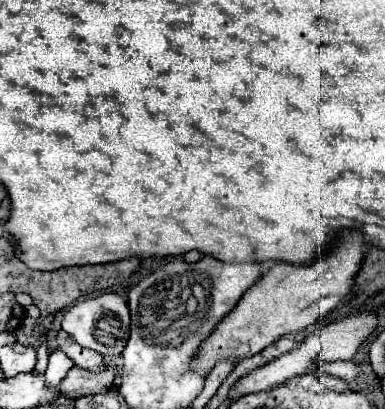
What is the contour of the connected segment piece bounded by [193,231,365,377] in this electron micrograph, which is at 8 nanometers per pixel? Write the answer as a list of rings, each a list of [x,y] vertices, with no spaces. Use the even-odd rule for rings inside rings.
[[[353,231],[341,237],[337,249],[331,255],[319,257],[315,263],[273,263],[269,271],[265,271],[263,277],[253,287],[249,287],[249,291],[245,291],[237,307],[233,307],[233,311],[225,315],[221,323],[217,323],[217,331],[213,331],[213,335],[201,343],[201,351],[197,351],[197,363],[193,363],[193,367],[197,367],[197,371],[207,377],[217,361],[239,361],[243,357],[253,357],[255,353],[275,343],[279,337],[313,325],[319,317],[333,311],[349,293],[349,285],[361,267],[363,249],[365,245],[361,233]]]

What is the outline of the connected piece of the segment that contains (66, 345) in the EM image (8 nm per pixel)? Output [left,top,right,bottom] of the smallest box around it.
[57,331,103,369]

